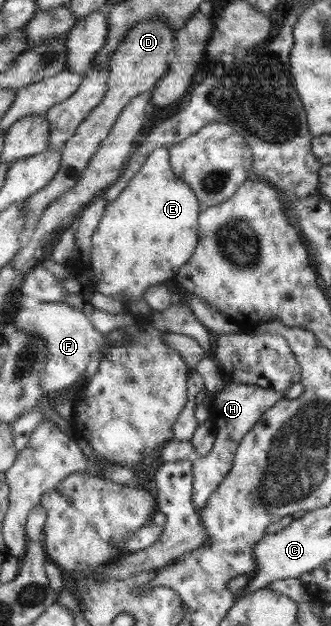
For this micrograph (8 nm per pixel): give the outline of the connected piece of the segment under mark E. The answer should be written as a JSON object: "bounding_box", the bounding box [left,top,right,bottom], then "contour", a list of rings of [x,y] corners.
{"bounding_box":[90,148,201,304],"contour":[[[167,148],[153,150],[119,196],[105,206],[93,233],[90,265],[95,288],[128,304],[141,300],[149,287],[173,279],[199,242],[201,209],[187,182],[171,171]]]}

